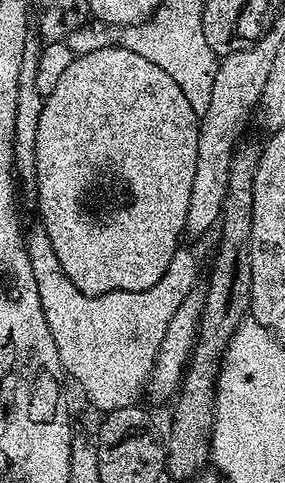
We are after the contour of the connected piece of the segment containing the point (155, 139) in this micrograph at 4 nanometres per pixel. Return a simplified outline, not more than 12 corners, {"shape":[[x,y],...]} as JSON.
{"shape":[[78,55],[44,99],[37,199],[88,295],[151,289],[198,124],[159,66]]}

